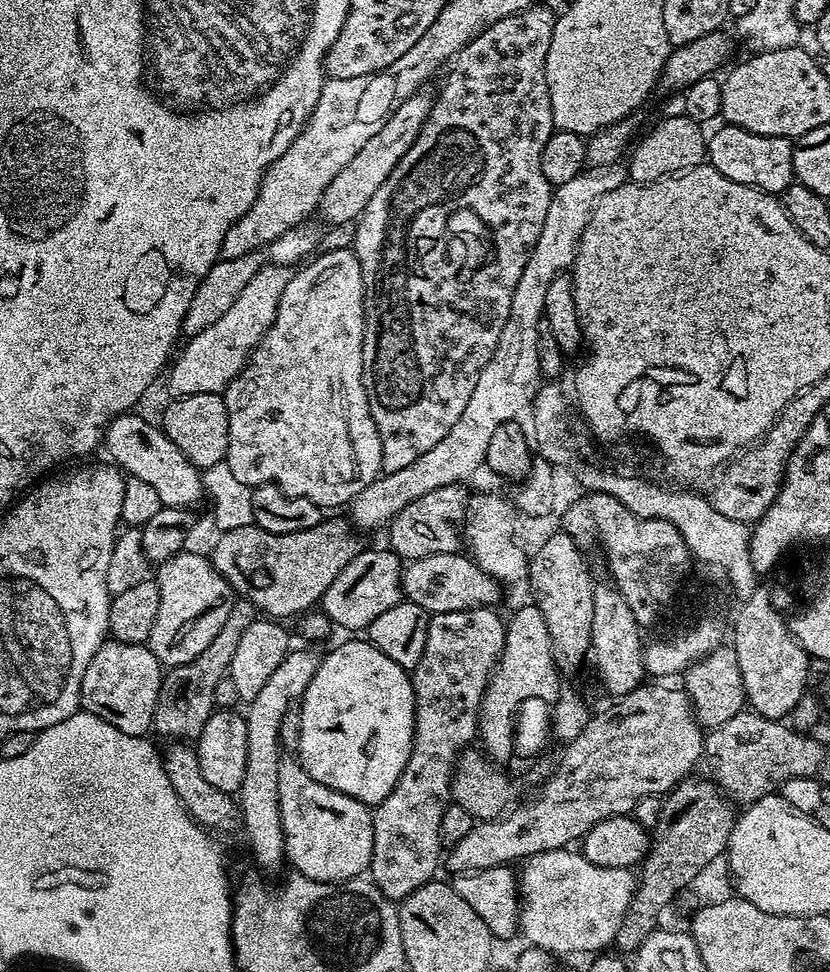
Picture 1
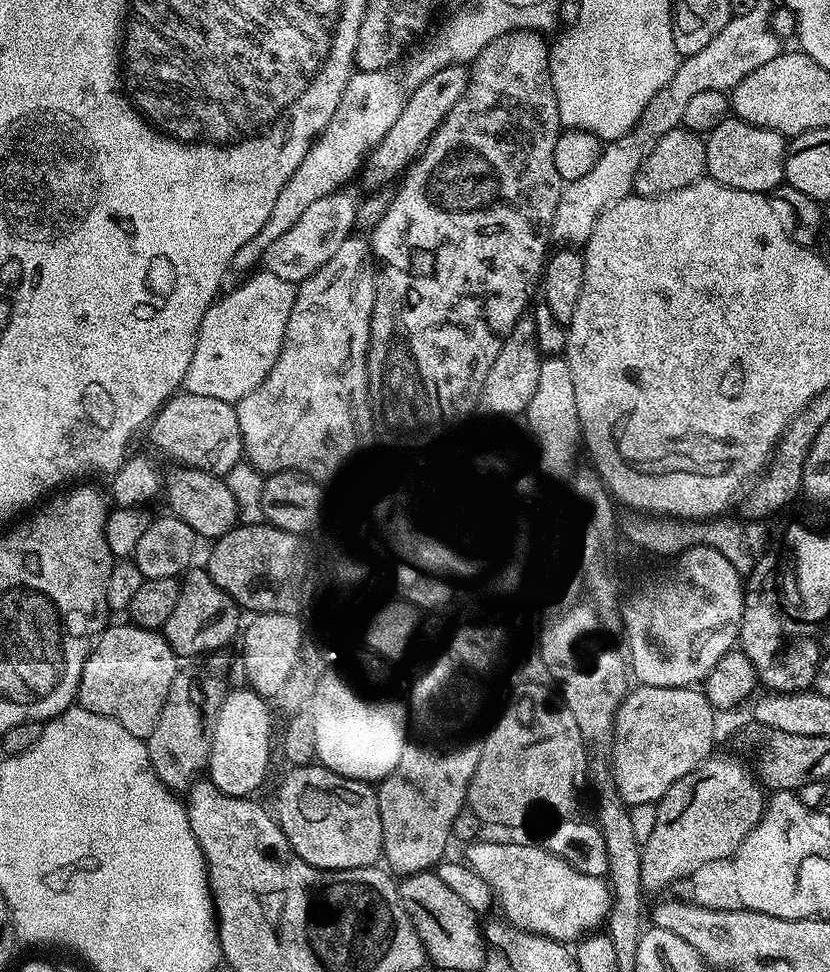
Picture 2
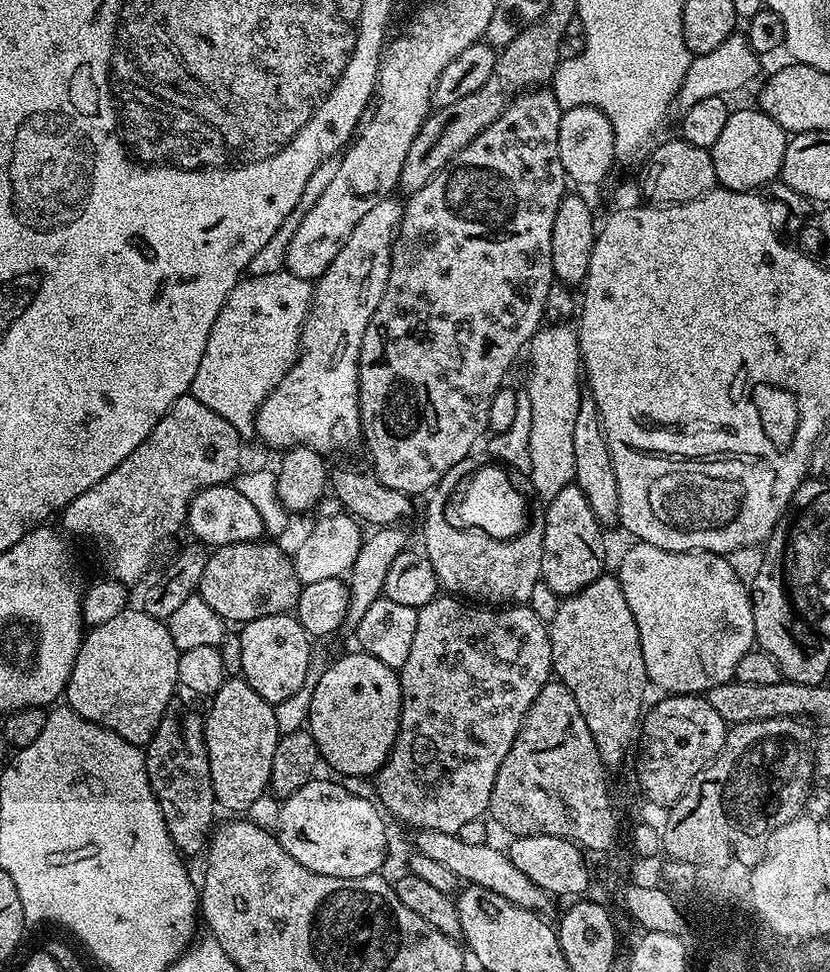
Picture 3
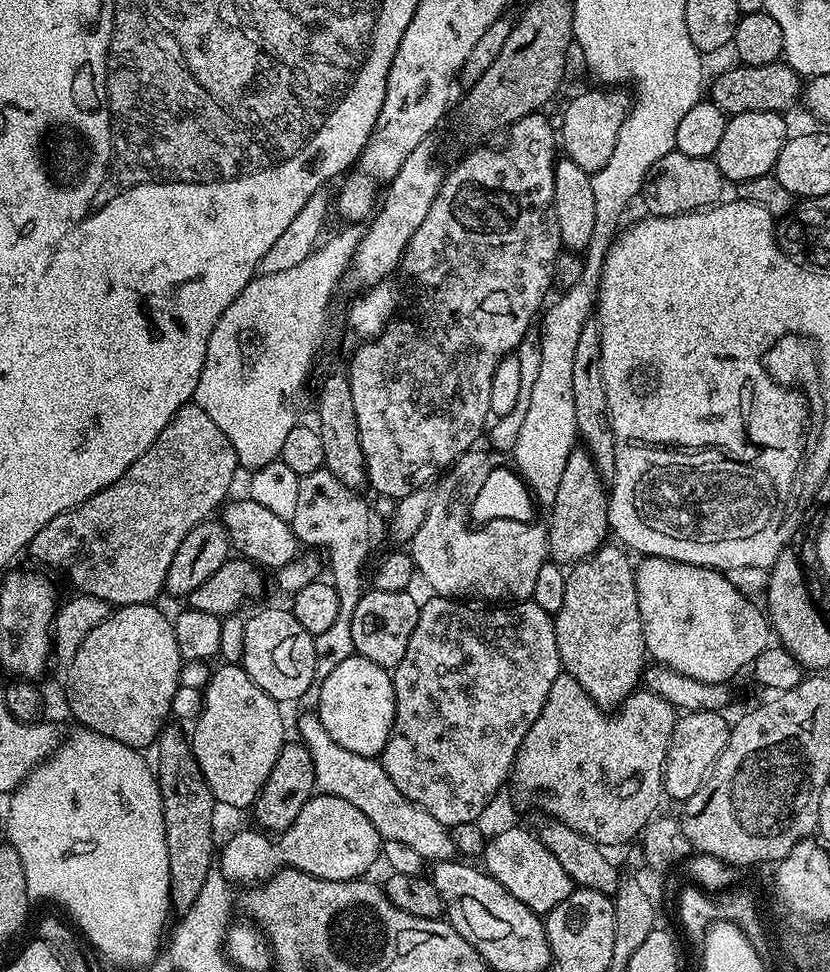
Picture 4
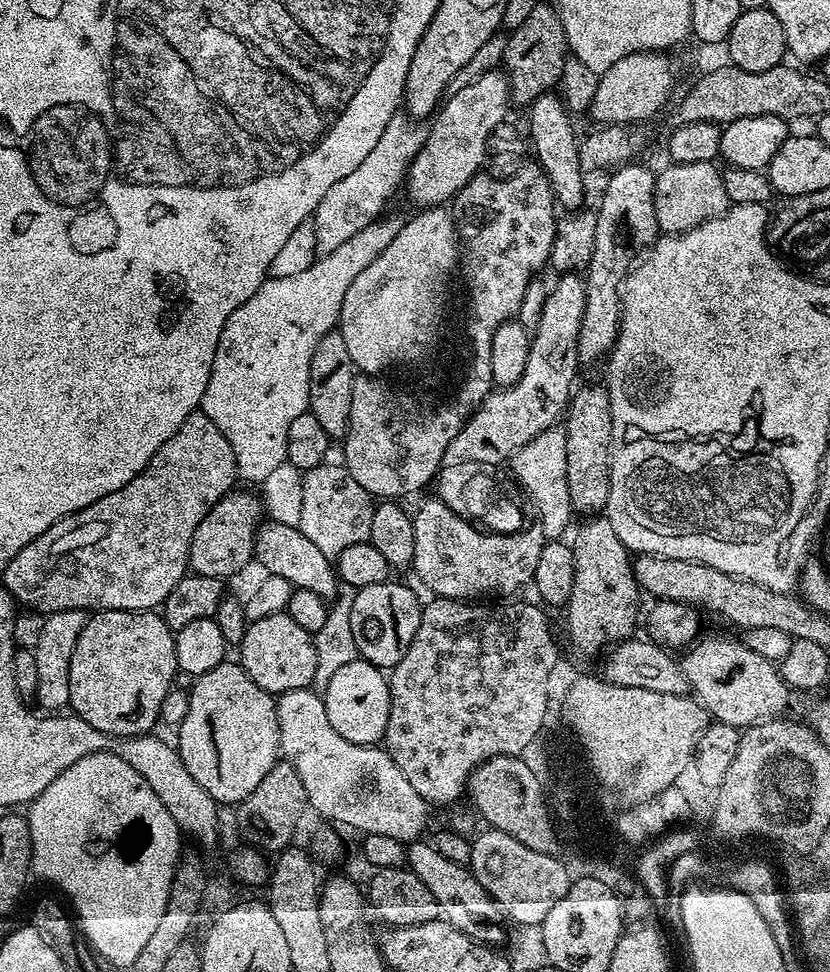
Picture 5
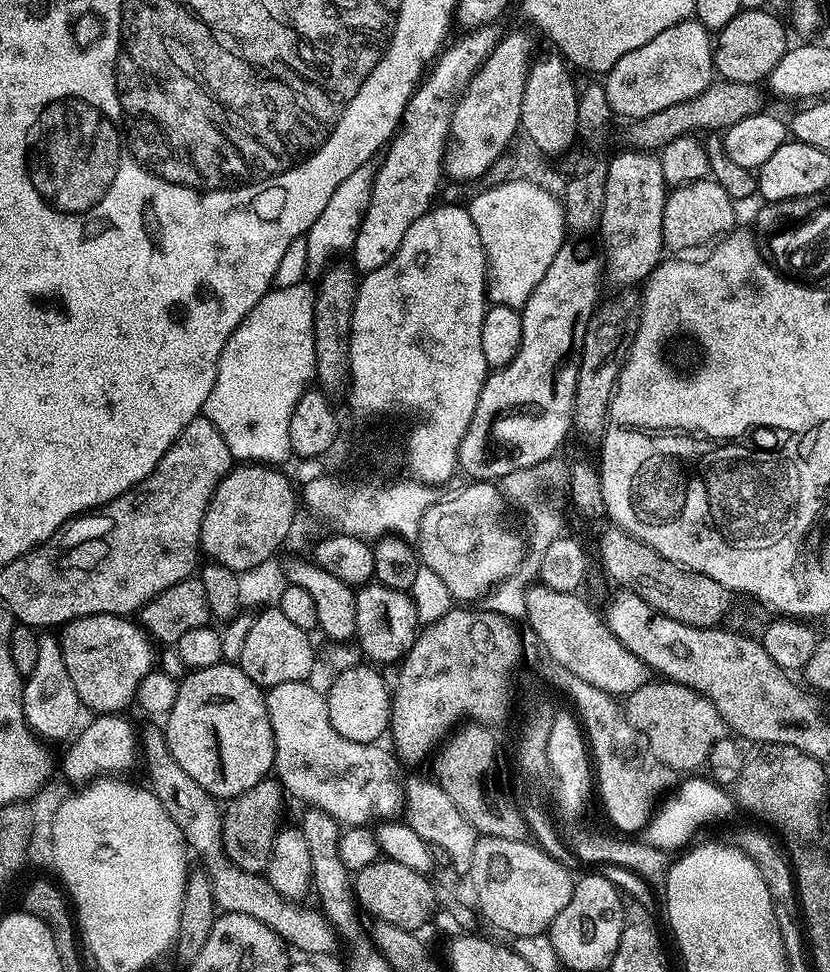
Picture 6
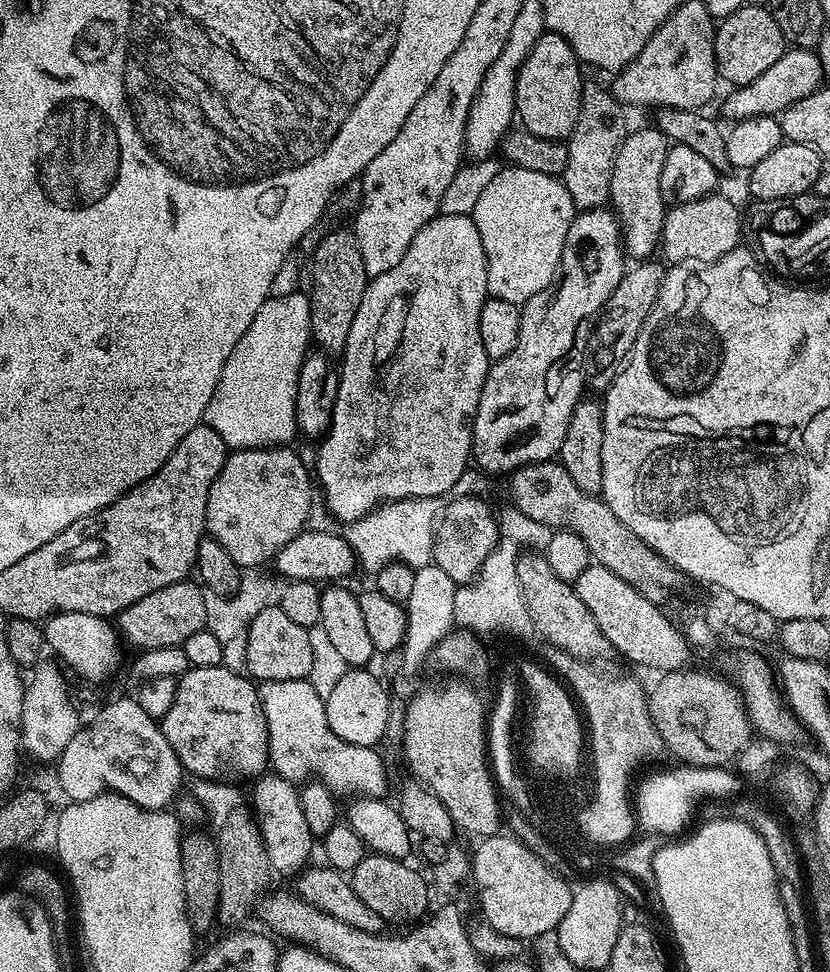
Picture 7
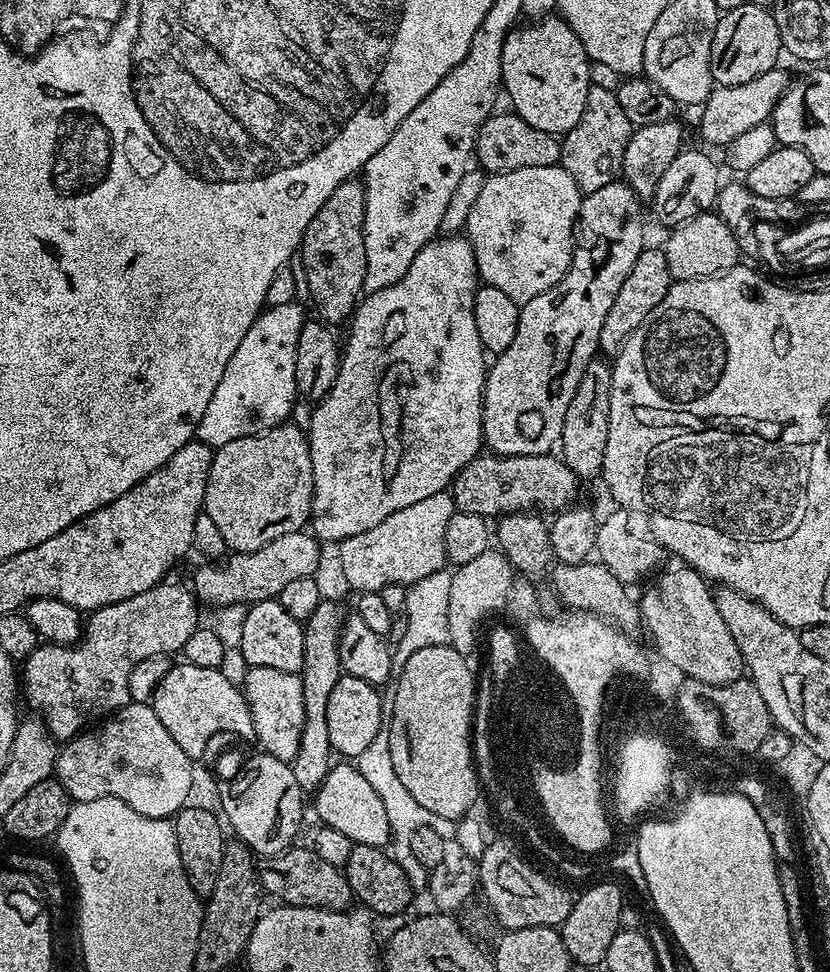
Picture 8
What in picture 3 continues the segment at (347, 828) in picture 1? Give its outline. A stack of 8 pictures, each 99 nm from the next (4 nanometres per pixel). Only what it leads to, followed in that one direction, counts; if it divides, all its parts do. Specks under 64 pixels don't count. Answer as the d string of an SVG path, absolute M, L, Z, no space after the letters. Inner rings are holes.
M313 778L308 784L283 797L280 821L275 828L280 845L286 854L290 854L290 858L302 862L302 866L306 866L306 870L314 870L314 874L326 874L330 878L366 878L377 875L384 864L384 855L388 852L388 832L384 829L385 813L378 807L377 801L372 800L351 792L344 784Z

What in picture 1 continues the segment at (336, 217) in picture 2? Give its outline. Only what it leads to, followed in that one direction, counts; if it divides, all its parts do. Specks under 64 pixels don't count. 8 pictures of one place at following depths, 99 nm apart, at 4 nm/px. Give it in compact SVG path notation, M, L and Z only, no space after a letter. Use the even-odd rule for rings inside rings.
M305 222L286 230L286 234L282 234L259 252L251 252L242 258L217 260L215 266L206 274L206 278L202 278L194 294L194 302L190 302L190 310L186 310L183 335L188 338L197 336L199 332L206 330L206 326L218 322L218 318L222 318L222 314L226 314L226 310L230 310L230 306L238 302L238 294L246 290L246 282L250 282L250 278L254 278L254 274L258 274L258 270L262 270L265 264L296 266L307 261L321 247L321 237L321 229L316 229L312 222Z

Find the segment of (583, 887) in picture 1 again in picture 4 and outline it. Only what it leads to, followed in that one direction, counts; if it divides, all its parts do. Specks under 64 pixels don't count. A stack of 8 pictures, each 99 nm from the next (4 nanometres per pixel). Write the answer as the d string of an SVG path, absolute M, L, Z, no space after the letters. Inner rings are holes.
M304 714L297 722L296 728L300 731L299 739L308 748L310 756L314 762L314 778L316 788L323 795L342 798L345 802L350 802L350 806L358 806L370 822L374 822L374 830L384 840L402 842L405 846L410 846L426 862L439 862L441 860L451 860L457 855L454 842L451 840L449 829L444 827L434 814L426 814L426 810L419 808L394 782L390 782L390 774L380 765L379 759L354 754L326 734L326 726L322 726L319 715Z

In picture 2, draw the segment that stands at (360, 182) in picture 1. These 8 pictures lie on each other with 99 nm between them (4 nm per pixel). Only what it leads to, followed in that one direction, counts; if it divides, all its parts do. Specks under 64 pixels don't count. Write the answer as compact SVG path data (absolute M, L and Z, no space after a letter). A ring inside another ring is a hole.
M451 64L411 89L397 121L387 130L382 142L378 142L378 146L369 152L368 159L363 165L362 177L364 176L365 182L369 184L369 189L375 190L391 183L390 180L394 176L399 177L422 153L438 126L468 89L469 74L470 70L467 65Z

